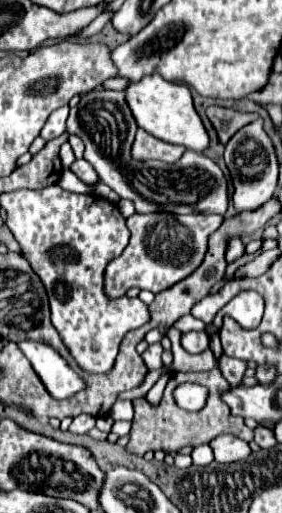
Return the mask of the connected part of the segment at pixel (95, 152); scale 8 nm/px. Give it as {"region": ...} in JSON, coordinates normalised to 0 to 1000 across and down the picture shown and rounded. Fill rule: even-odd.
{"region":[[[337,173],[287,185],[273,209],[252,212],[238,232],[238,259],[287,267],[301,279],[301,310],[337,326],[351,349],[387,361],[422,384],[465,388],[486,415],[770,415],[798,419],[812,400],[805,349],[770,318],[755,318],[720,298],[656,294],[628,318],[578,314],[479,314],[465,310],[457,263],[486,255],[479,228],[450,209],[436,177]]]}

